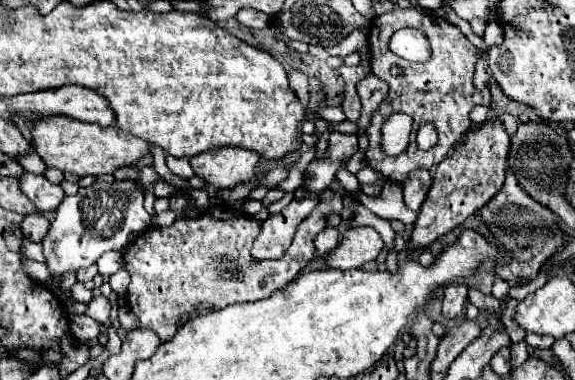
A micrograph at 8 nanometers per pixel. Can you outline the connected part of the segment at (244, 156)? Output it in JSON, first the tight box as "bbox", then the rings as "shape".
{"bbox":[191,147,261,187],"shape":[[[221,147],[191,157],[191,167],[209,185],[231,187],[239,181],[253,179],[259,159],[261,157],[249,149]]]}

